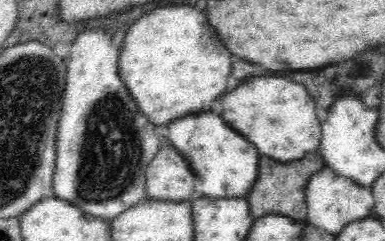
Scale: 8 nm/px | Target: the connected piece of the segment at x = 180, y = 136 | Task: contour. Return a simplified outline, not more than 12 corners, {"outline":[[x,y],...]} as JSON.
{"outline":[[215,113],[167,125],[192,200],[247,197],[259,153]]}

